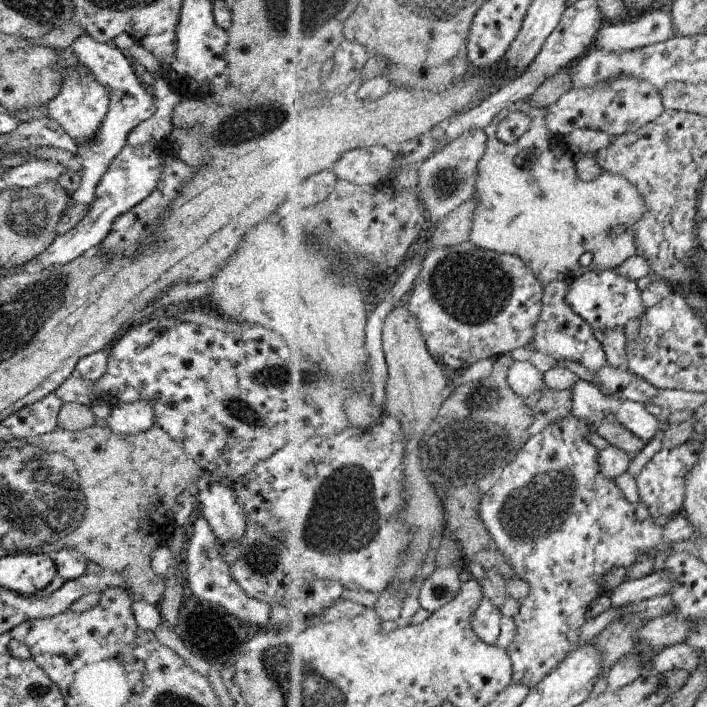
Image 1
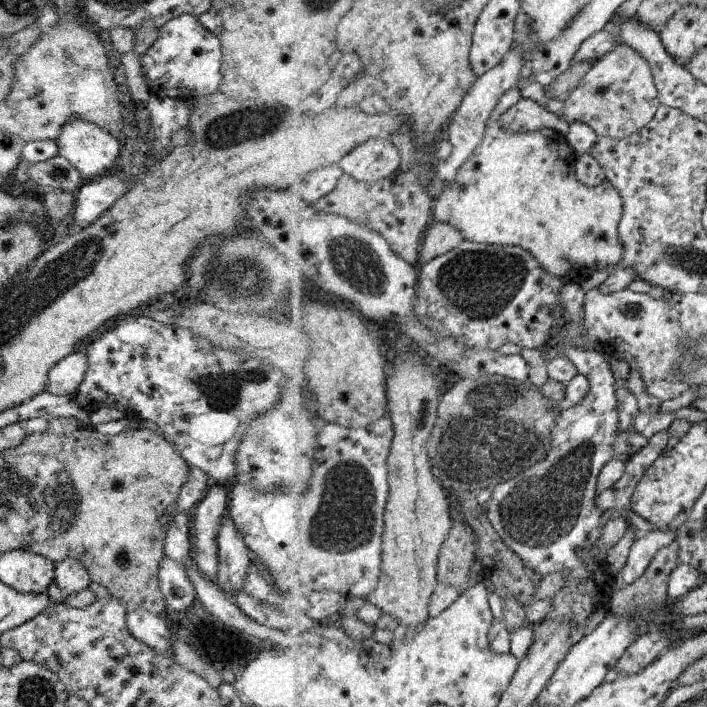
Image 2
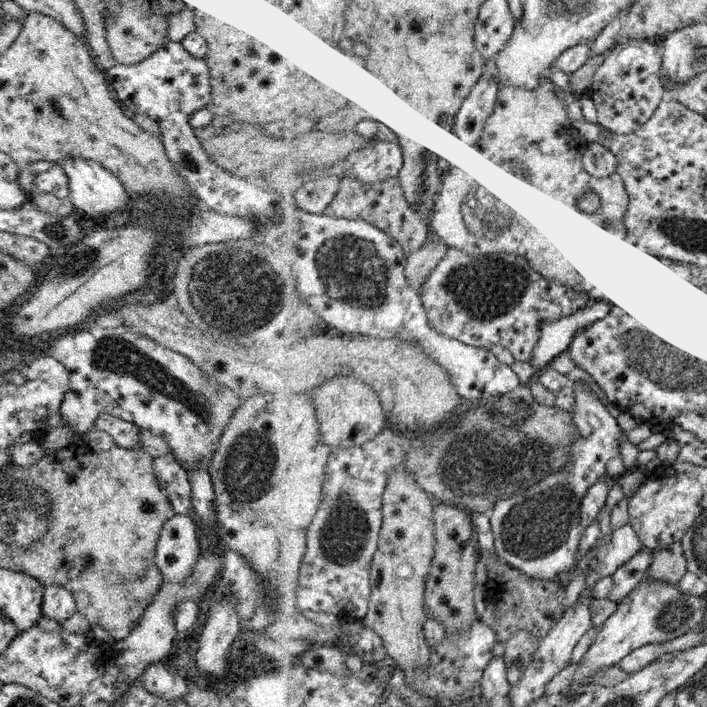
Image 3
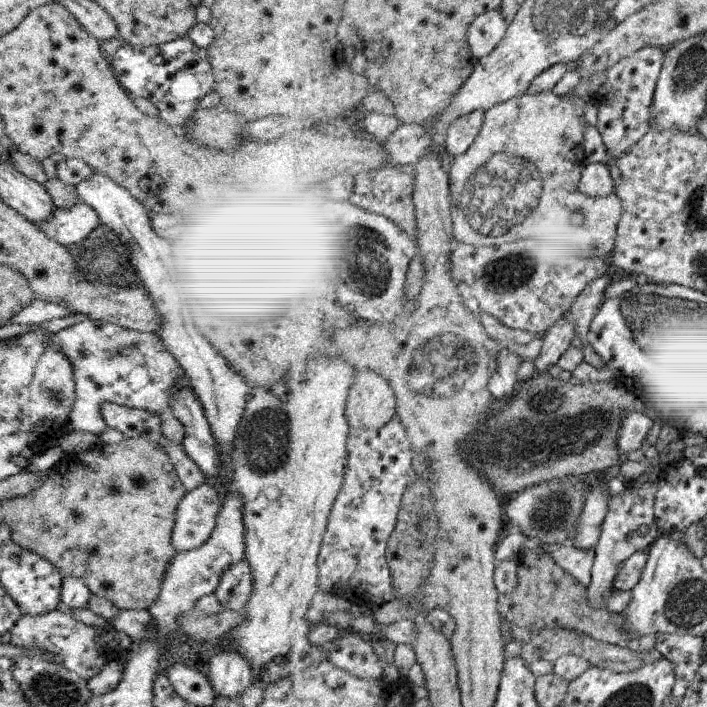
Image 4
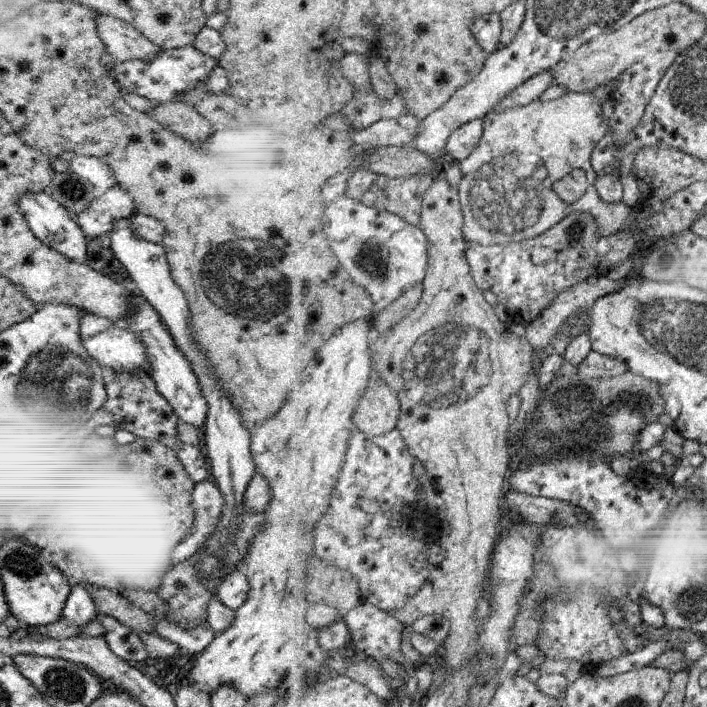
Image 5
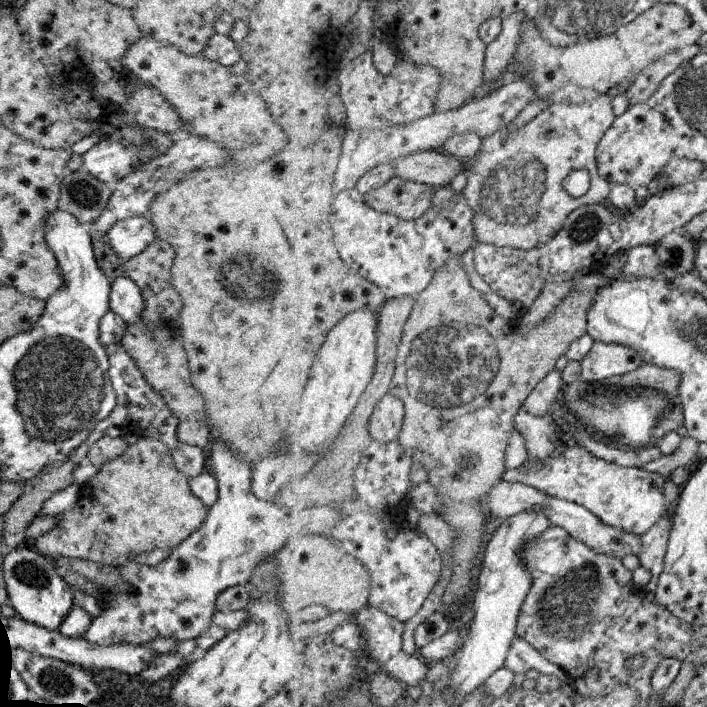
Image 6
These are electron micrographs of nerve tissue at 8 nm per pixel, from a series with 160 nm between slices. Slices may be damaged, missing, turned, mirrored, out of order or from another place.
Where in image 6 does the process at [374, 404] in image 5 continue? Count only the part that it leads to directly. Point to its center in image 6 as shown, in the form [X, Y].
[387, 423]

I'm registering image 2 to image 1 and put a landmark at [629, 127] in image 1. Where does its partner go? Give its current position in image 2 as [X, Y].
[629, 127]

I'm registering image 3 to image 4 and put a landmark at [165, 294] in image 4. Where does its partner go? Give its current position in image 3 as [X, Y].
[160, 302]

